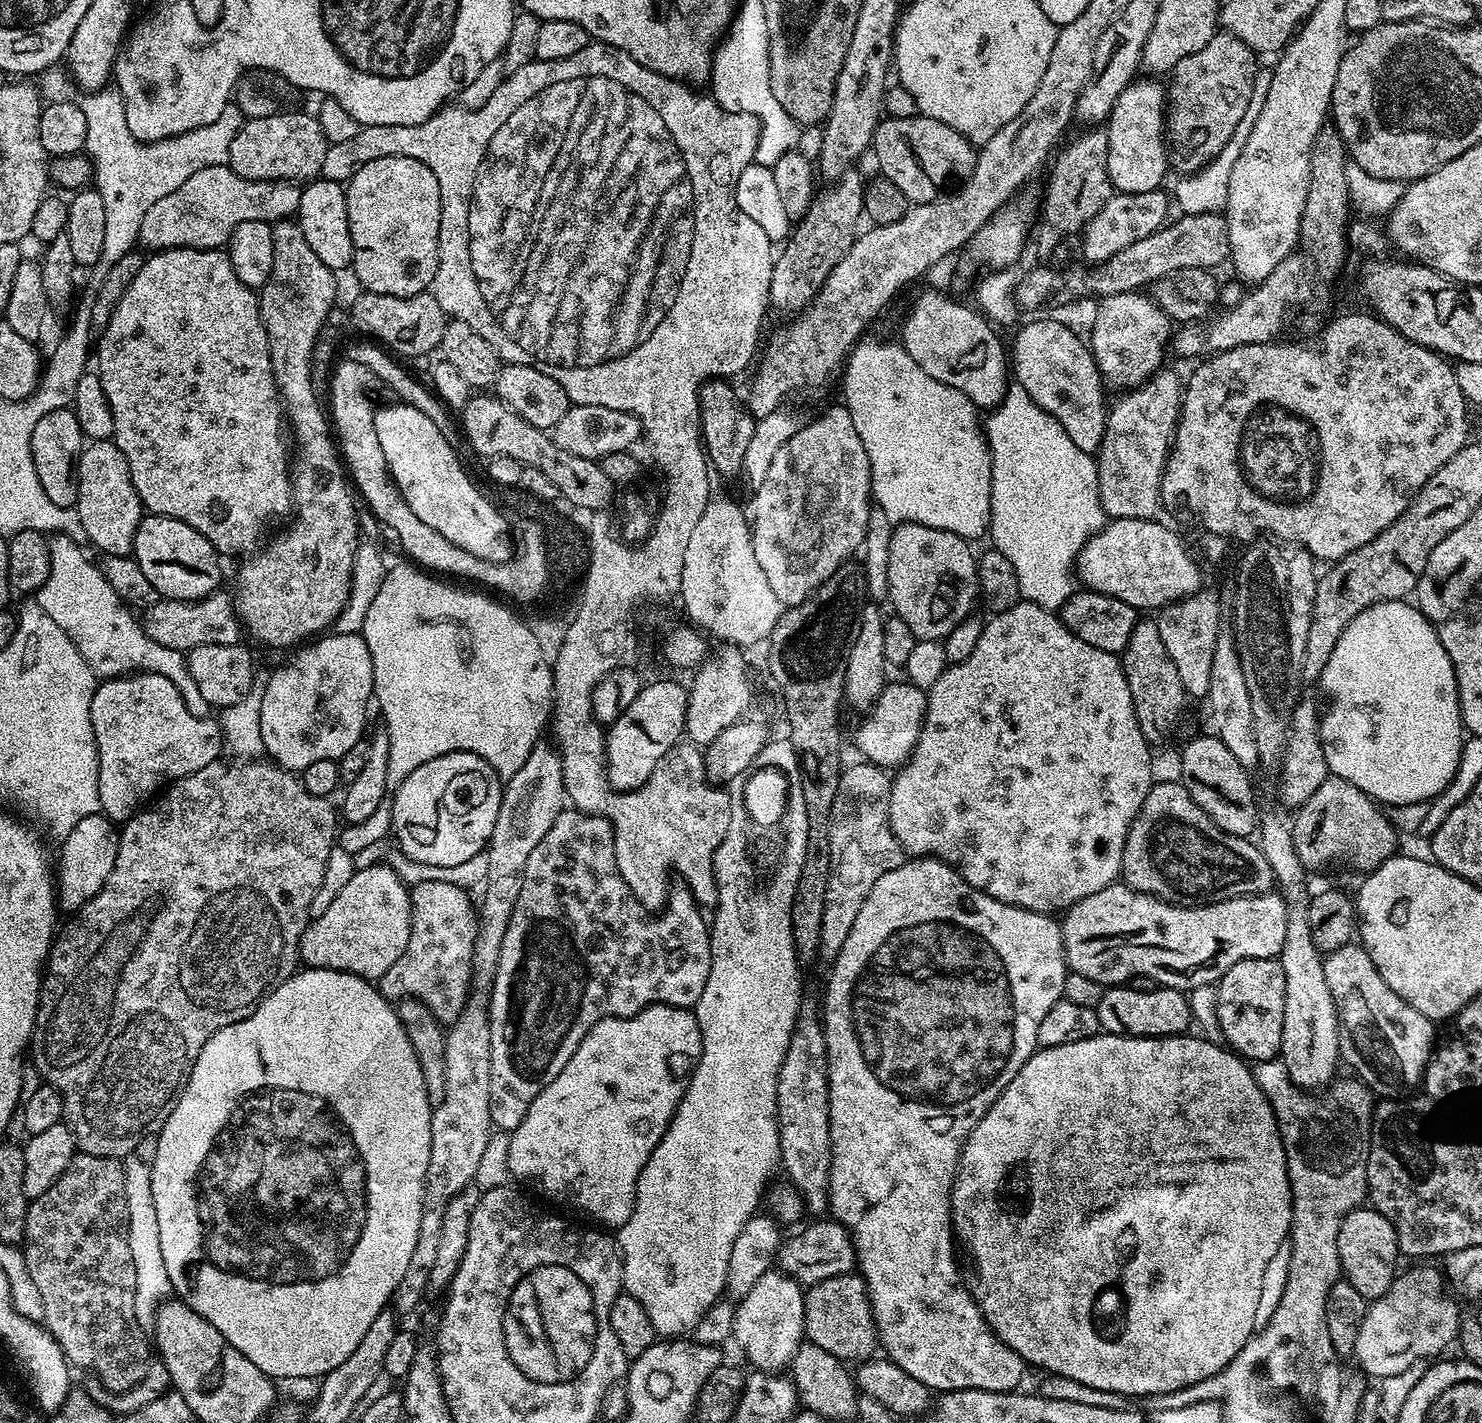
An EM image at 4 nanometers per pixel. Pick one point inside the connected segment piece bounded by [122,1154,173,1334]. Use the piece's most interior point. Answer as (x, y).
(152, 1286)

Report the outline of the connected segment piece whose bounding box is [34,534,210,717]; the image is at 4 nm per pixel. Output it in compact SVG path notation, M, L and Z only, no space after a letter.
M68 534L48 536L50 574L40 591L35 593L35 603L46 610L50 618L54 618L56 625L62 626L64 633L74 642L78 654L86 658L86 666L90 666L97 678L121 677L139 672L160 674L181 692L182 700L192 715L207 717L210 705L206 698L202 698L198 682L190 678L185 653L154 642L154 638L146 634L137 613L122 598L118 598L114 586L106 582L99 567L91 564L87 554L72 540L75 539Z

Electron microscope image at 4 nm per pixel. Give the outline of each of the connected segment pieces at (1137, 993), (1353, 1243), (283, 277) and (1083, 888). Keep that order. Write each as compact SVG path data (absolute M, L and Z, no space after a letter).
M1108 986L1095 1010L1101 1029L1110 1036L1183 1036L1193 1027L1188 996L1178 988L1134 990L1131 986Z
M1361 1206L1355 1208L1350 1214L1346 1214L1338 1230L1336 1249L1343 1279L1348 1280L1350 1286L1354 1286L1358 1294L1362 1294L1364 1300L1371 1302L1382 1298L1382 1294L1386 1294L1386 1290L1390 1290L1390 1286L1396 1281L1398 1275L1396 1263L1402 1260L1396 1231L1394 1226L1390 1226L1386 1217L1375 1208Z
M295 219L280 220L273 224L272 237L274 266L270 270L270 278L259 289L258 299L260 317L266 326L266 338L270 342L272 373L280 392L280 402L284 405L284 415L294 437L294 459L290 464L290 475L296 521L268 549L265 547L249 555L241 563L245 564L236 576L234 603L236 617L240 619L247 635L249 632L258 643L265 644L268 648L291 649L293 646L303 645L309 638L335 625L351 592L352 567L361 536L360 524L356 521L356 504L352 501L353 489L350 487L345 465L338 455L337 445L330 435L329 417L325 409L324 412L320 409L321 401L316 399L311 386L312 351L321 339L320 331L323 330L324 323L332 312L332 303L336 300L337 273L326 267L318 254L314 254L314 250L310 250L306 234L302 234L302 226Z
M1021 602L1010 606L1010 610L995 613L991 619L985 623L978 646L974 646L970 658L949 664L942 678L938 678L938 682L927 689L928 705L918 742L906 763L901 764L891 777L888 825L909 857L935 856L937 860L944 860L970 886L998 902L1031 912L1060 914L1082 898L1090 898L1090 894L1098 894L1098 890L1117 883L1126 834L1154 783L1153 749L1138 726L1124 665L1117 653L1098 650L1098 646L1082 642L1082 638L1066 630L1055 611L1037 604Z

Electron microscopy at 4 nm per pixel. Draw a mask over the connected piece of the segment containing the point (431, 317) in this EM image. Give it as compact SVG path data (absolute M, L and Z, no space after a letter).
M361 291L360 297L352 304L352 320L364 332L369 332L373 341L379 342L389 353L397 357L424 356L427 352L435 353L442 342L446 317L442 306L433 298L431 291L419 292L416 296L387 296Z

